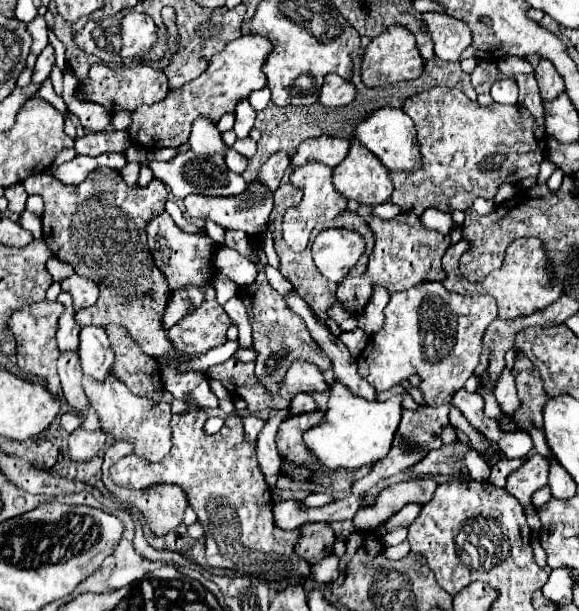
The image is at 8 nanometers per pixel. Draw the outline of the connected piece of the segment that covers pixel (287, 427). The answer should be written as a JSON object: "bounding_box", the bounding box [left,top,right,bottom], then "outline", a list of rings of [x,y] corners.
{"bounding_box":[276,411,324,465],"outline":[[[312,411],[312,413],[286,417],[276,435],[276,445],[278,445],[280,455],[300,465],[308,465],[310,449],[306,447],[302,433],[308,431],[310,427],[316,427],[316,423],[322,423],[322,415],[324,411]]]}

